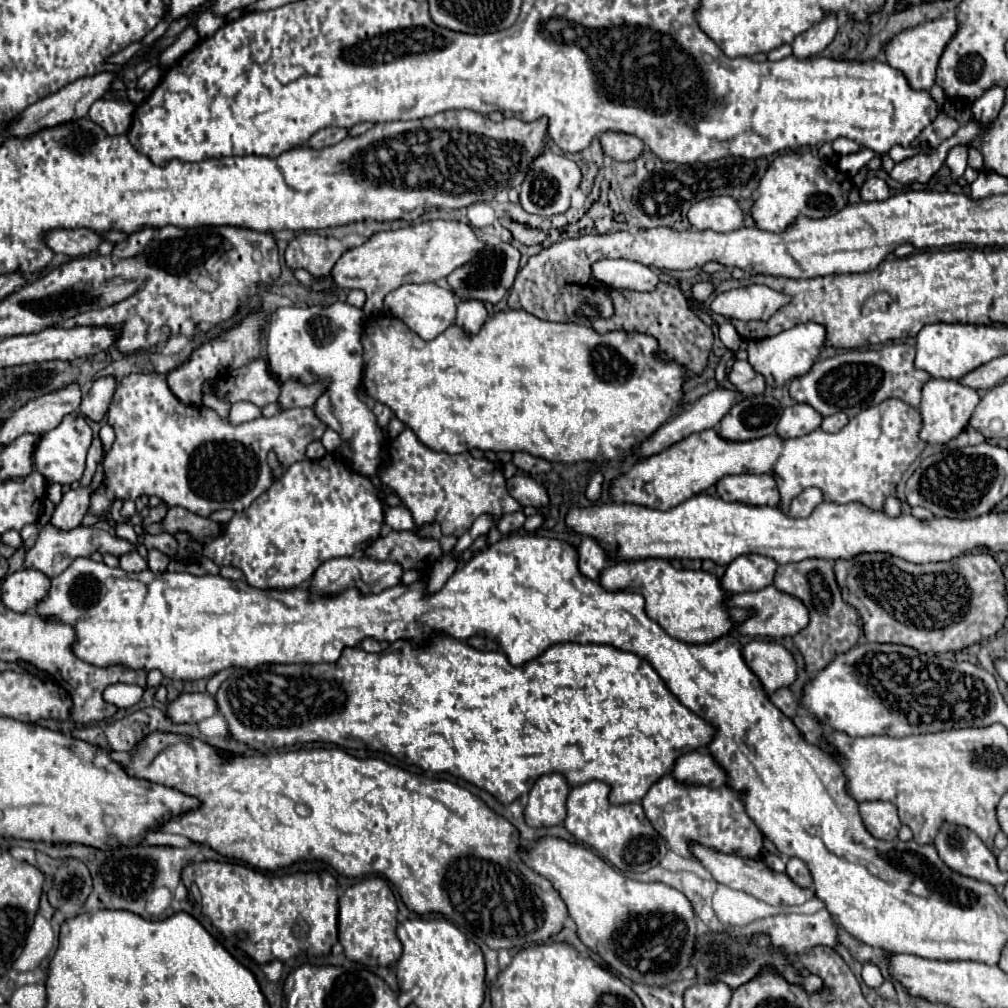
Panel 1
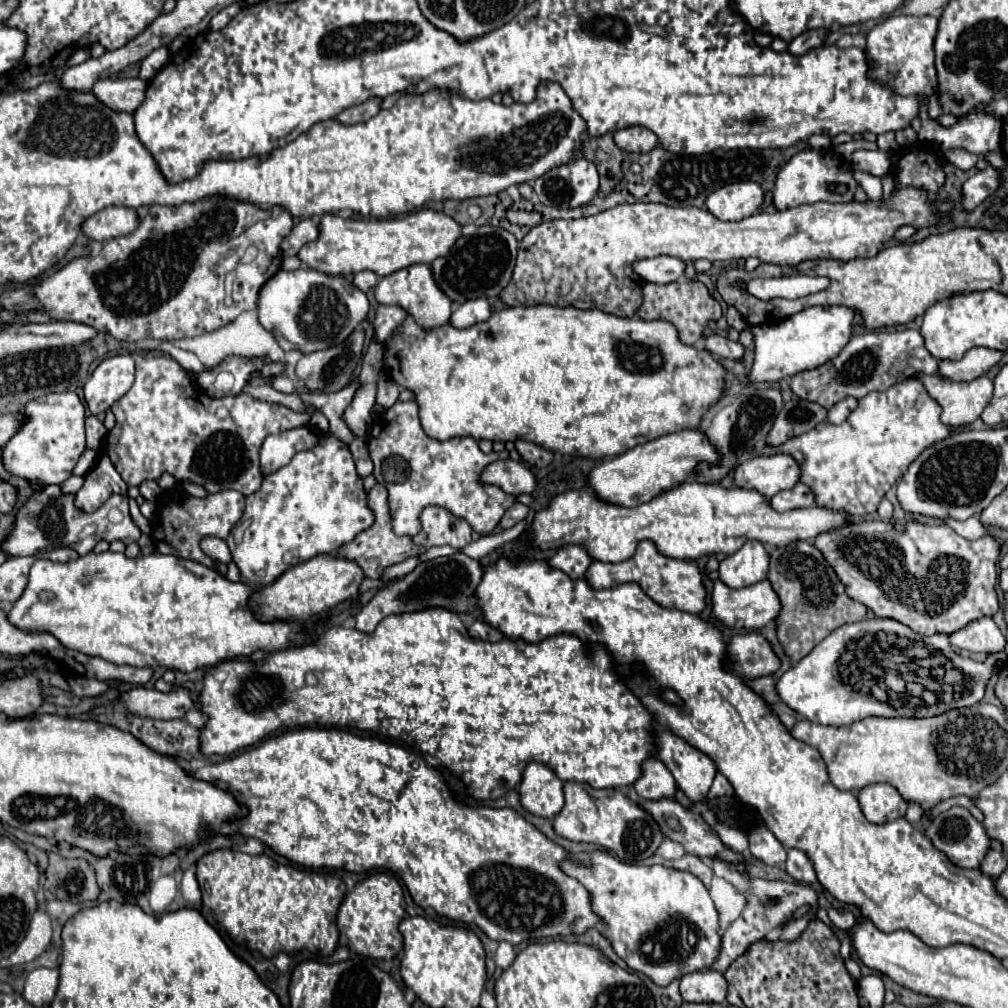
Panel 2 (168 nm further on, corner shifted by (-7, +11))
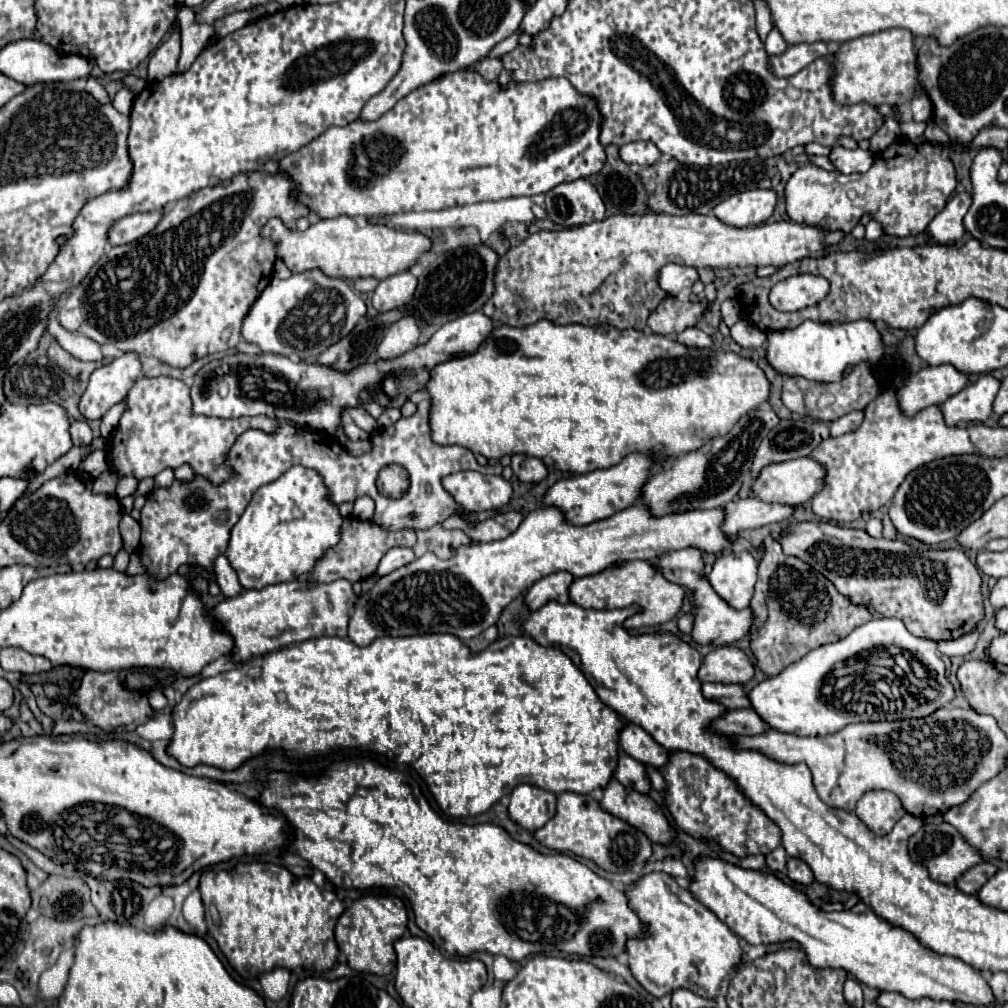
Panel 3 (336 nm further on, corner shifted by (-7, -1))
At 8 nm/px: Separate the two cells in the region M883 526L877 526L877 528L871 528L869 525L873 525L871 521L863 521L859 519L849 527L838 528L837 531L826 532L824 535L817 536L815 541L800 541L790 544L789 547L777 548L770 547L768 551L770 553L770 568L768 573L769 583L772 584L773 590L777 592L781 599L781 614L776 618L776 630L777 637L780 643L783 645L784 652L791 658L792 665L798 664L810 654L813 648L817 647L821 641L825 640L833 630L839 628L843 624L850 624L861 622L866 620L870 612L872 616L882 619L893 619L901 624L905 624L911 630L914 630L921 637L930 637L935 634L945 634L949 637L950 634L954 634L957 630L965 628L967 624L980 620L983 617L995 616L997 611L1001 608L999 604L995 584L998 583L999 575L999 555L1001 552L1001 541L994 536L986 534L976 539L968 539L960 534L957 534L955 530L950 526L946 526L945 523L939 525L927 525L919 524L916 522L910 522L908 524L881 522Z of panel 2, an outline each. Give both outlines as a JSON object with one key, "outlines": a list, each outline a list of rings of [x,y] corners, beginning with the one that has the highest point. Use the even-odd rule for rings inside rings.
{"outlines":[[[[859,519],[849,527],[817,536],[813,545],[829,561],[847,595],[863,605],[872,616],[893,619],[905,624],[921,637],[945,634],[949,637],[967,624],[983,617],[995,616],[1001,608],[995,584],[998,583],[1001,541],[986,534],[968,539],[945,523],[939,525],[881,522],[883,526],[871,528],[871,521]]],[[[800,541],[783,548],[770,547],[768,551],[768,580],[783,605],[775,621],[776,634],[784,652],[791,658],[792,665],[801,662],[839,626],[861,622],[869,616],[869,609],[865,605],[847,595],[835,570],[825,560],[820,549],[813,545],[813,541]]]]}

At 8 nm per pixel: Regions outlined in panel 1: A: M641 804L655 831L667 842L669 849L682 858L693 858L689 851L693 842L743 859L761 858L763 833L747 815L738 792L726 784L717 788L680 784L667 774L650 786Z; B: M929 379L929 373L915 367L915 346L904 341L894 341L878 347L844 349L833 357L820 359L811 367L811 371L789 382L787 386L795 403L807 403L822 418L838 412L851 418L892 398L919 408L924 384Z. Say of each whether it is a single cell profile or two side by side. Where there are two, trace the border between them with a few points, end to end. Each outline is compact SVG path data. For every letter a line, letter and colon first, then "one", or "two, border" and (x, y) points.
A: one
B: one

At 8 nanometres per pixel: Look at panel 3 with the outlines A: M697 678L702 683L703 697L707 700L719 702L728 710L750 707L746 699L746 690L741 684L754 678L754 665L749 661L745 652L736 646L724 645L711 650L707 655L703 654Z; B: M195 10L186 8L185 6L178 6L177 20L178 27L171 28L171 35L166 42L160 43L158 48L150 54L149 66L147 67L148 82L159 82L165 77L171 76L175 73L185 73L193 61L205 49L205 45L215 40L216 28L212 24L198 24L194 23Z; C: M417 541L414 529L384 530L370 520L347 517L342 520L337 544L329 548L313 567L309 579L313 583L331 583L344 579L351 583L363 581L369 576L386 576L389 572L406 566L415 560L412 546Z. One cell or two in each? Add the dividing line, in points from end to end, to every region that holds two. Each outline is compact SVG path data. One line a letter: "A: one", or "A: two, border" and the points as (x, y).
A: two, border (702, 683), (710, 681), (740, 685)
B: two, border (177, 27), (180, 40), (180, 54), (176, 67), (178, 72)
C: two, border (411, 547), (400, 545), (392, 547), (378, 561), (374, 571), (375, 574)

